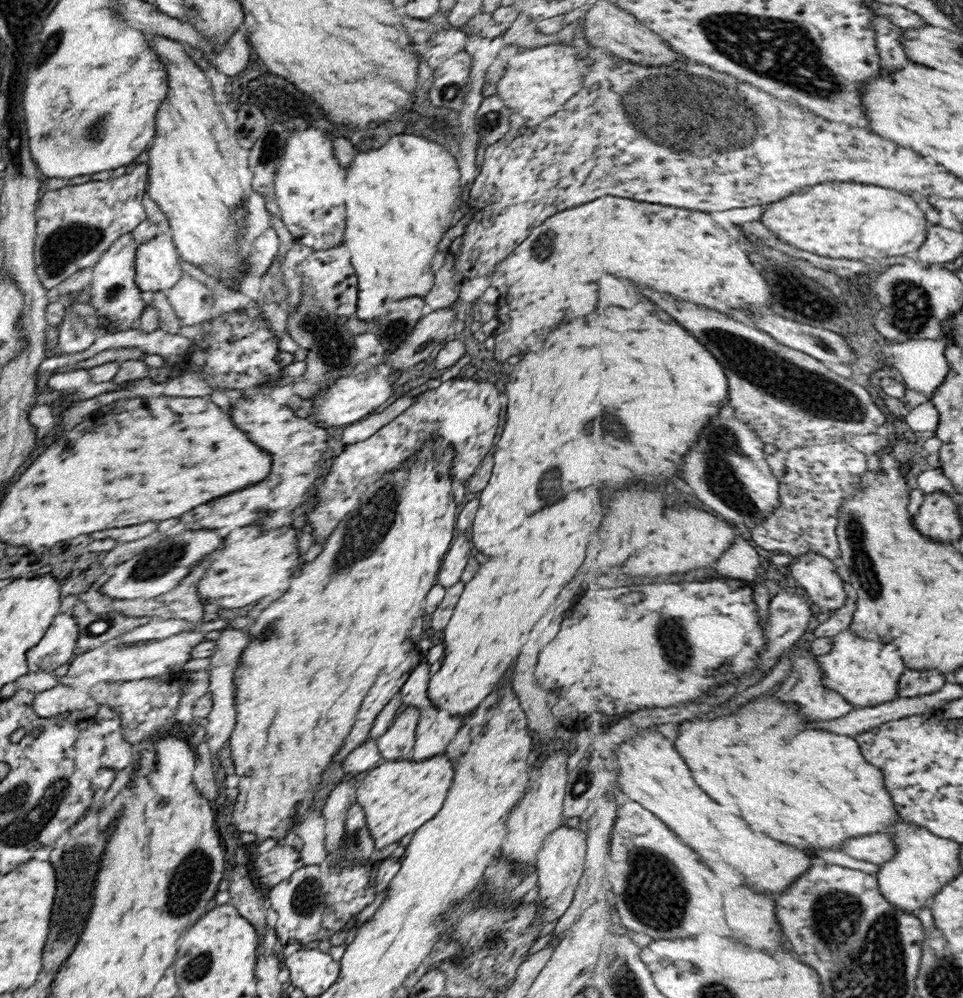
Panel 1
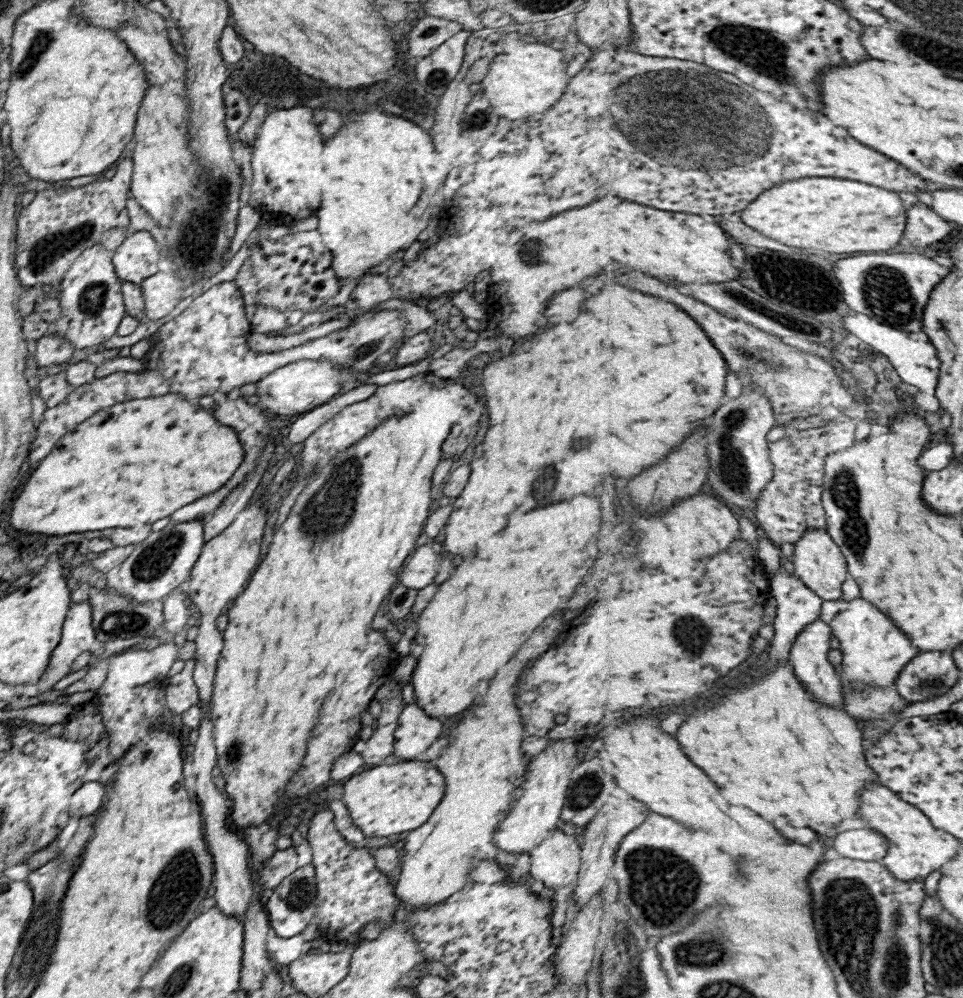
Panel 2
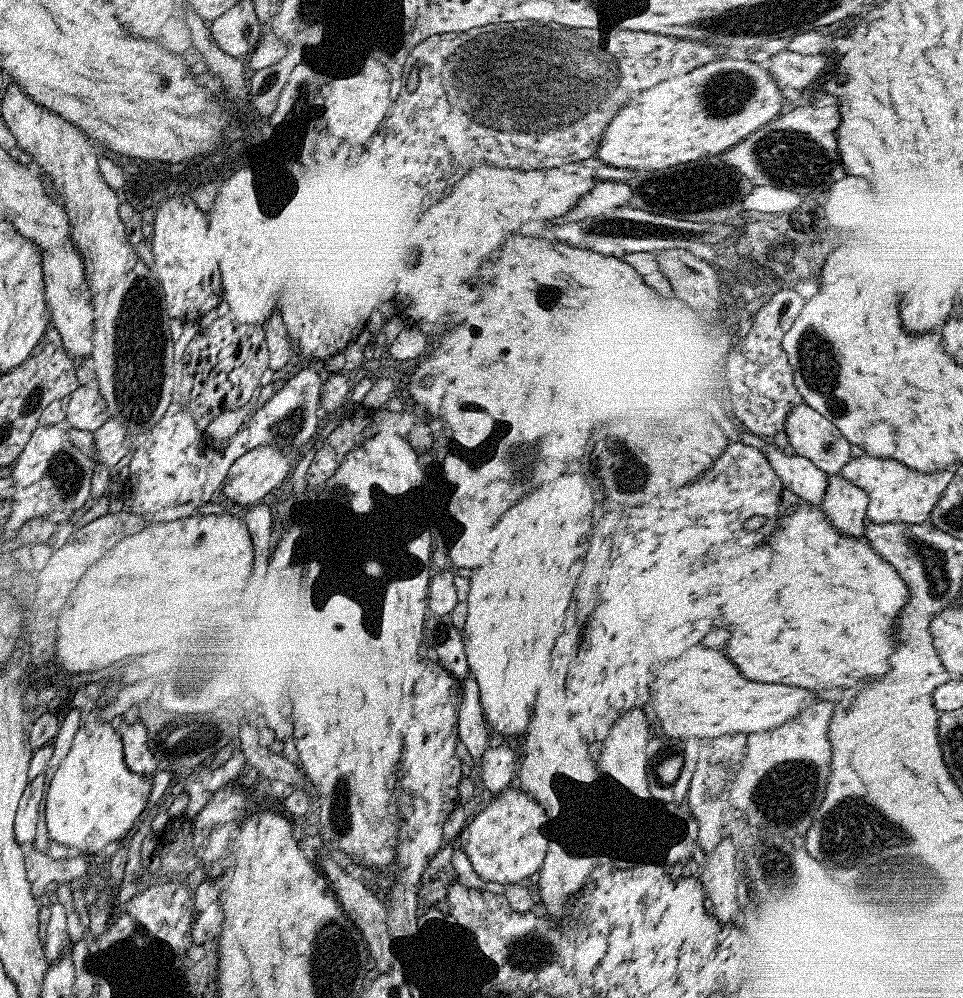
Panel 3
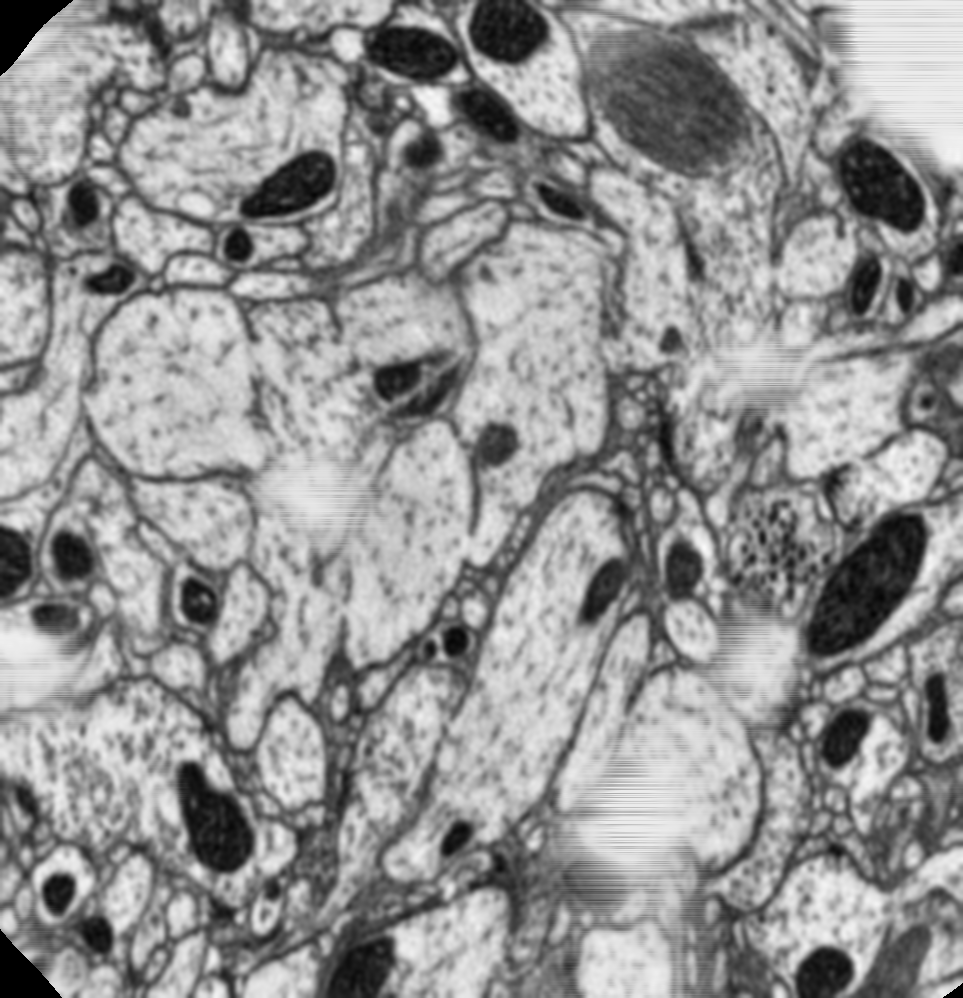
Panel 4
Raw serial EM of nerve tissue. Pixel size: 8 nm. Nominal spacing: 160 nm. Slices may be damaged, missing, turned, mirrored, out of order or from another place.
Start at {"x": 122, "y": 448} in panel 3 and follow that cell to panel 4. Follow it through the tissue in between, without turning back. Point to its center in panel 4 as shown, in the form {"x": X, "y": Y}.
{"x": 850, "y": 683}

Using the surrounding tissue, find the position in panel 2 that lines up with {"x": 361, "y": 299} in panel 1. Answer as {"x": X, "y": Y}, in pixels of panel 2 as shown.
{"x": 340, "y": 277}

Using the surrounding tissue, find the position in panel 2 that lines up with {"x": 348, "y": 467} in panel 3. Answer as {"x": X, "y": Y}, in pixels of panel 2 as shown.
{"x": 372, "y": 425}

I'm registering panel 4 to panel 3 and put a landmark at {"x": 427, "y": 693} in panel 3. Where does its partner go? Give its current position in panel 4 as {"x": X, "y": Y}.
{"x": 431, "y": 692}

